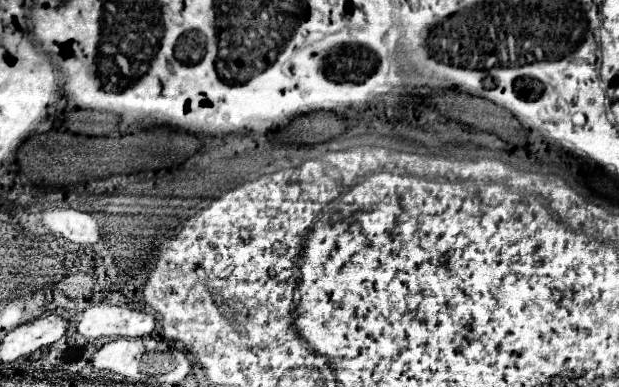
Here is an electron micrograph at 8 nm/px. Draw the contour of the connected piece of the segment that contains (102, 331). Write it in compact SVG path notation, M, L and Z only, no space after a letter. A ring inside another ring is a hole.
M93 303L77 317L75 331L85 337L147 337L155 331L155 317L129 307Z

